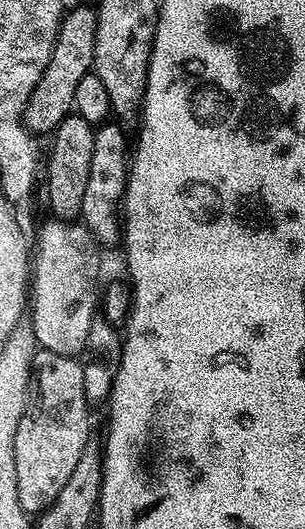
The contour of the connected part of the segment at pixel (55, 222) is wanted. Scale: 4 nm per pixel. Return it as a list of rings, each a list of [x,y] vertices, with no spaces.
[[[50,219],[39,229],[39,238],[33,241],[33,260],[29,269],[29,332],[40,350],[65,357],[78,358],[87,348],[91,323],[97,318],[97,289],[99,252],[101,246],[87,226],[78,220]]]

